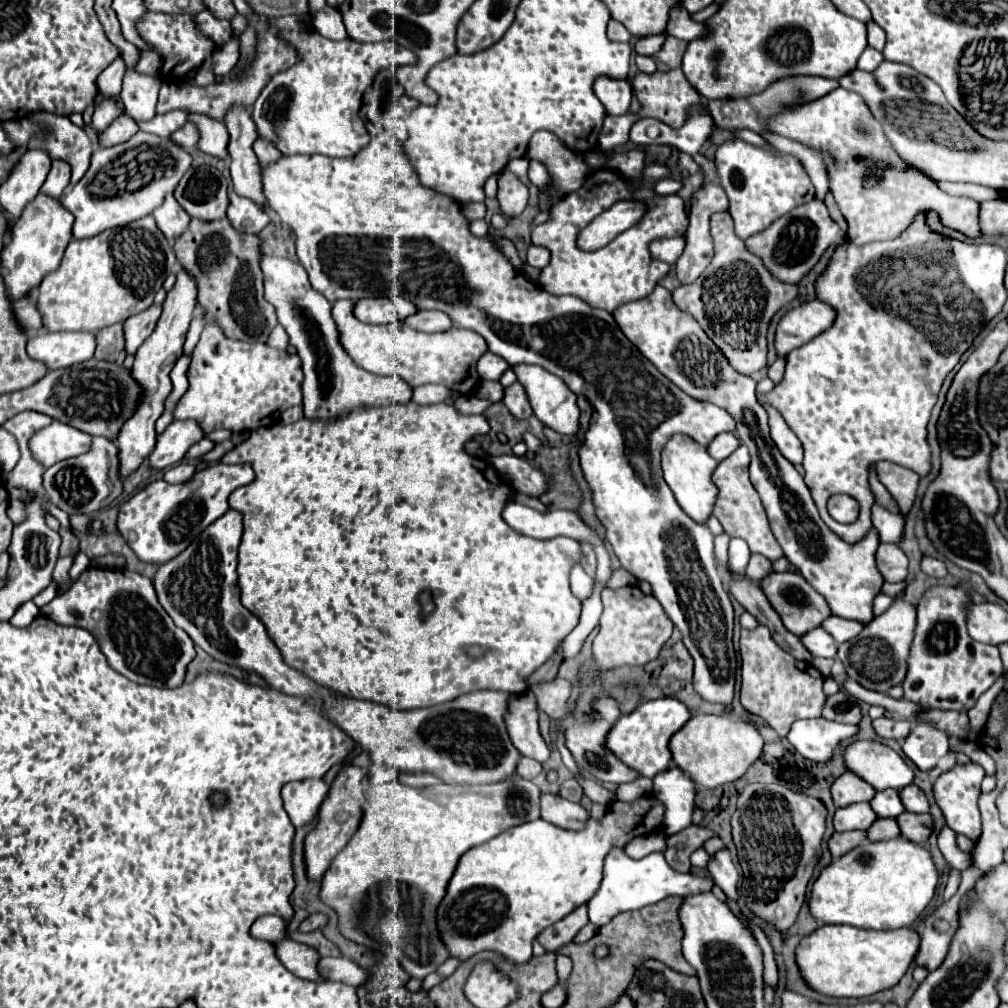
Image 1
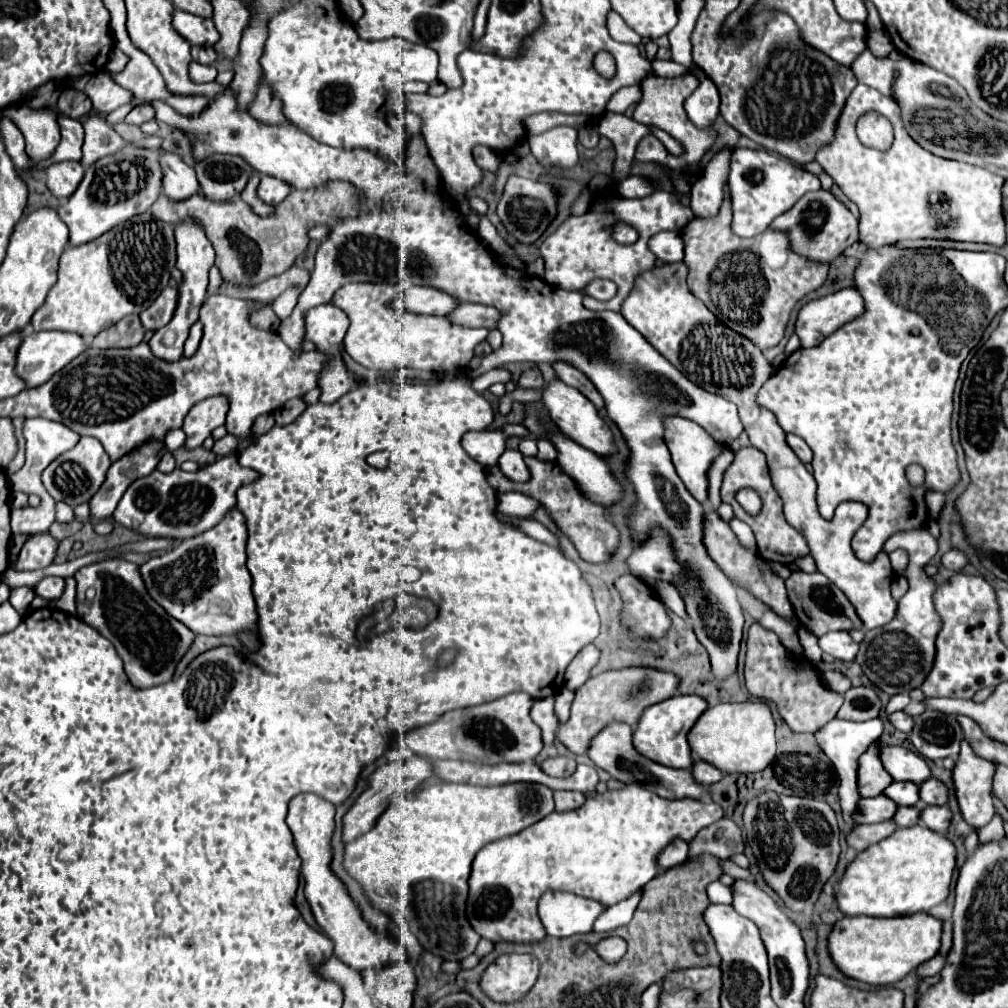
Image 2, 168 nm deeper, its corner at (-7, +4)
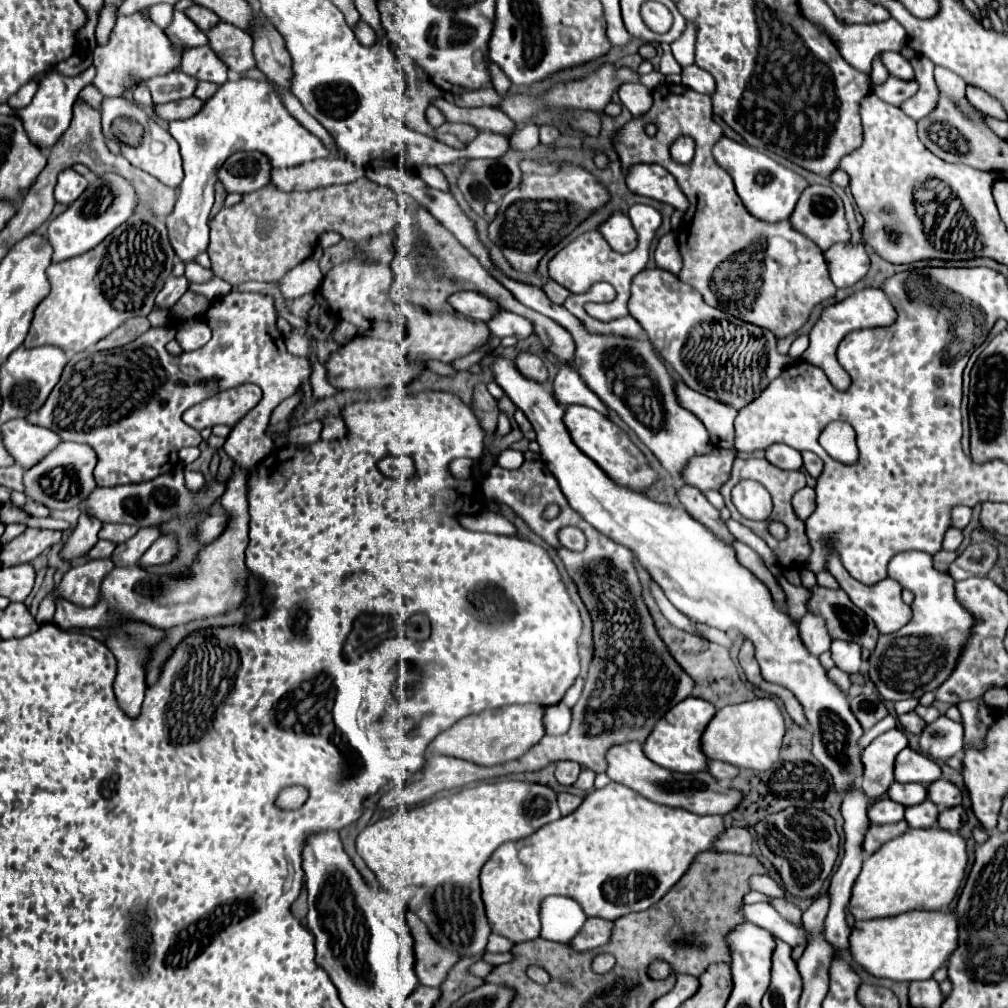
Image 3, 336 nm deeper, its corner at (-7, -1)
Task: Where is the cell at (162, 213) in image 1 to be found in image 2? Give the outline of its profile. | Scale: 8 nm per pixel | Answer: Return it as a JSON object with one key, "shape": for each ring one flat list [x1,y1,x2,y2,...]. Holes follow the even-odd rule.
{"shape":[[166,151,160,163,164,165,164,195,170,201,184,201,198,193,194,169,188,167,178,155]]}

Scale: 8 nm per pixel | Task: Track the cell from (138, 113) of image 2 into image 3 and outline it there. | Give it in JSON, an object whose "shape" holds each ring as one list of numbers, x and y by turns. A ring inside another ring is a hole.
{"shape":[[190,96,184,100,176,100,176,102,156,106,156,114,164,120,186,120,186,118,196,116,202,110,202,106,204,106,202,100,198,100,196,96]]}

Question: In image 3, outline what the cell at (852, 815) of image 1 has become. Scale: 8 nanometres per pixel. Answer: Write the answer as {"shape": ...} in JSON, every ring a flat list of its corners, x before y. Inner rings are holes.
{"shape":[[884,798,868,810,868,818,872,824,894,824,904,818,904,810,906,808,902,804,894,802,890,798]]}

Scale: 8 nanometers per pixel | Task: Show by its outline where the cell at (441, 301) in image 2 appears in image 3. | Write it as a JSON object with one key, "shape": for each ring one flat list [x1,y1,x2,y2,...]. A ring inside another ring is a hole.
{"shape":[[456,292,450,296,448,302,454,310,460,310,460,314,482,322,488,322,492,316,496,316,502,310,498,302,490,300,480,292]]}

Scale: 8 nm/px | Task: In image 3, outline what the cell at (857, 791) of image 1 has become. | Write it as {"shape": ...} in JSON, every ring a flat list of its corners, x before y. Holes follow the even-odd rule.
{"shape":[[892,728,880,734,878,738,874,738,874,742,870,742,864,748,862,752,862,762,864,762,862,790,870,798,876,798,890,788,894,780,894,758,906,746,908,746,906,734,898,728]]}

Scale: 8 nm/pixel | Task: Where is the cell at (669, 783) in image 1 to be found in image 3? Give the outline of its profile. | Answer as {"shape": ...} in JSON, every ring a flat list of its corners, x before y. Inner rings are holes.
{"shape":[[710,760,708,762,708,770,716,780,730,780,738,776,738,768,728,764,728,762,720,762,720,760]]}

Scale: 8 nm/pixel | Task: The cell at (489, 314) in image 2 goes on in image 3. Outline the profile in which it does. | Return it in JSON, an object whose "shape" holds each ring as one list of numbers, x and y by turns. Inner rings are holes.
{"shape":[[500,312,496,314,496,318,492,318,492,322,488,322,488,328,492,332,492,336,504,338,504,336,516,336,516,338,528,338,534,334,534,326,530,320,512,314,512,312]]}

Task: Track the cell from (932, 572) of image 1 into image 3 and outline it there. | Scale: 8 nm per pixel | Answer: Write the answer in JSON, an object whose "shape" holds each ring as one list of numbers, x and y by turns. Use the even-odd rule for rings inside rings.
{"shape":[[970,544,952,564,948,574,954,580,966,580,972,576,986,576,998,560,998,550,992,544]]}

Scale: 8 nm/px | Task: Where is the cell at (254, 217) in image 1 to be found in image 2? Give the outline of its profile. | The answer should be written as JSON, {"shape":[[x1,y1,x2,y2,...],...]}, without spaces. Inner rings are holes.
{"shape":[[262,177,260,185,258,185,258,197,268,203,268,205,278,205,280,201,286,199,286,195,292,189,288,189,288,185,284,185,282,181,276,181,274,177]]}

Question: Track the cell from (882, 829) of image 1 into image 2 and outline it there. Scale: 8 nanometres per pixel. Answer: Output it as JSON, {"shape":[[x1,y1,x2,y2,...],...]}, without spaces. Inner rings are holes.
{"shape":[[898,807,892,821,898,827,912,827,912,825,918,825,920,821,918,817,920,817,920,807]]}

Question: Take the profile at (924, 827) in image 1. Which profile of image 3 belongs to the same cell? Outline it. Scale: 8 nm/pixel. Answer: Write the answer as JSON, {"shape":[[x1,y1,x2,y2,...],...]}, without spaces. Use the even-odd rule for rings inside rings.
{"shape":[[962,806,944,808,944,810,940,812,938,826,944,828,944,830,950,830,950,832,956,832,956,830,962,826,962,814,964,814,964,808,962,808]]}

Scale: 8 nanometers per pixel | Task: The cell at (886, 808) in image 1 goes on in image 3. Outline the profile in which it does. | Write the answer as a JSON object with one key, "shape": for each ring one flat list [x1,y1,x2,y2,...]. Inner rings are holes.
{"shape":[[894,782,890,788,888,788,888,798,892,798,894,802,900,802,904,806,914,806,914,804,920,804,924,802,928,796,928,788,920,782,914,782,914,784,898,784]]}

